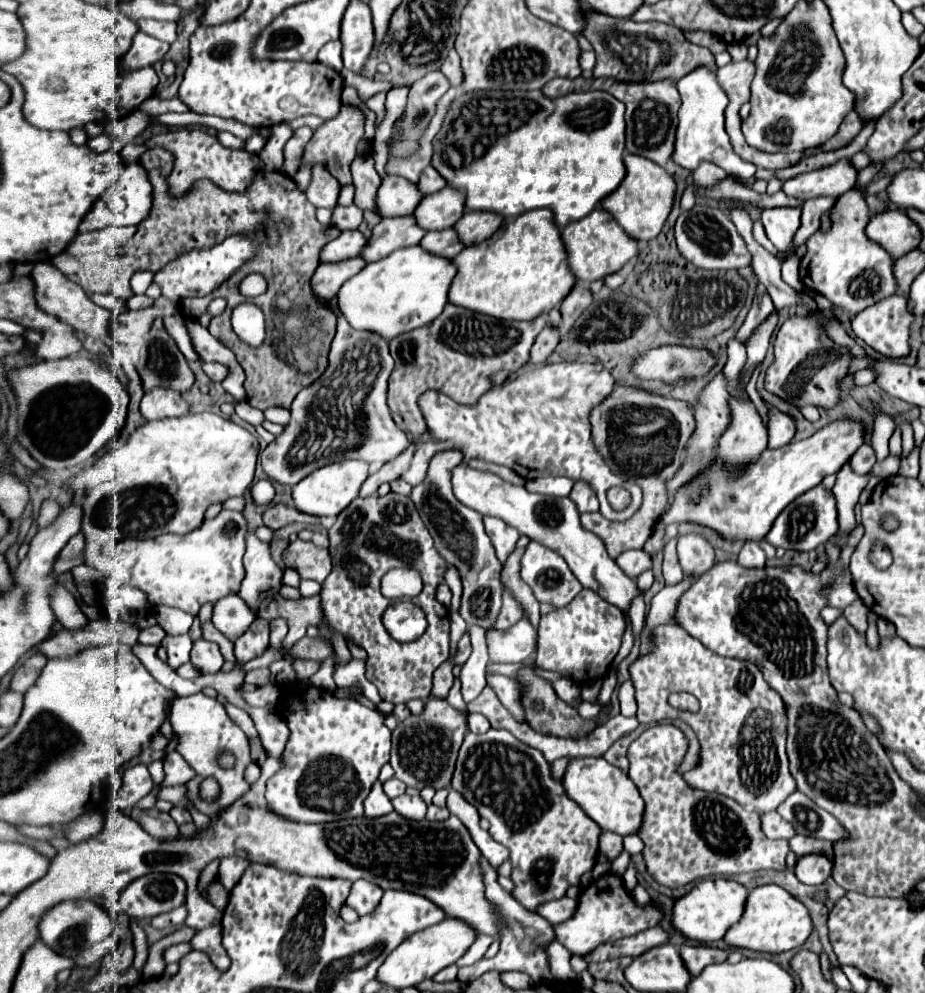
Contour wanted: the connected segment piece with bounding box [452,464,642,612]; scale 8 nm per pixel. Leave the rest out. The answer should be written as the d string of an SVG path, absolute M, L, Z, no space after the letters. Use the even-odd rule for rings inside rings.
M458 464L452 468L452 490L454 496L468 508L478 510L482 514L490 514L496 518L506 518L508 514L508 526L516 528L520 534L528 536L530 540L536 540L568 562L572 574L580 580L584 588L590 588L598 592L606 602L612 602L622 612L626 612L634 598L642 594L638 590L636 582L628 578L620 566L608 556L606 546L596 534L588 532L580 524L580 512L576 504L570 498L556 498L556 496L544 496L544 494L532 494L524 486L505 484L501 478L484 470L474 470L466 464Z

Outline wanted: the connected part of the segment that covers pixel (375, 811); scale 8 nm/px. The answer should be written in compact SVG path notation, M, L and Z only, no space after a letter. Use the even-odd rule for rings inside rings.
M377 780L373 785L366 802L364 802L364 814L368 818L378 818L384 816L388 812L392 812L392 802L390 798L384 794L382 784Z

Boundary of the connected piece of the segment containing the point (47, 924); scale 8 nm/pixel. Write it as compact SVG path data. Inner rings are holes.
M76 900L76 902L60 902L58 906L50 908L42 922L40 922L40 938L44 940L46 946L50 946L56 954L74 958L82 950L90 948L92 944L104 940L106 936L112 934L112 920L106 914L104 908L96 906L90 900Z

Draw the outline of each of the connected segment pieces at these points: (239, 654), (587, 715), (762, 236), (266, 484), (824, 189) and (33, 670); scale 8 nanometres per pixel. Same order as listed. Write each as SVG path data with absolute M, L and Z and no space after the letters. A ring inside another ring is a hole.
M256 618L252 626L234 642L234 656L238 664L246 664L268 648L268 624L262 618Z
M583 701L577 708L577 711L583 719L588 720L596 717L600 709L599 704Z
M754 222L753 224L753 236L754 239L762 245L770 254L777 257L778 250L774 247L774 245L768 240L764 226L762 226L761 222Z
M260 480L252 486L252 498L258 502L258 504L270 504L272 498L274 498L274 486L270 480Z
M840 160L834 166L826 166L786 180L782 184L782 190L786 196L804 202L816 196L838 198L840 194L848 192L854 184L856 184L856 170L848 164L848 160Z
M36 652L30 660L26 660L26 662L14 672L10 690L12 690L12 692L18 692L18 694L26 694L26 690L38 680L38 676L40 676L40 672L42 672L44 666L46 666L46 658Z

